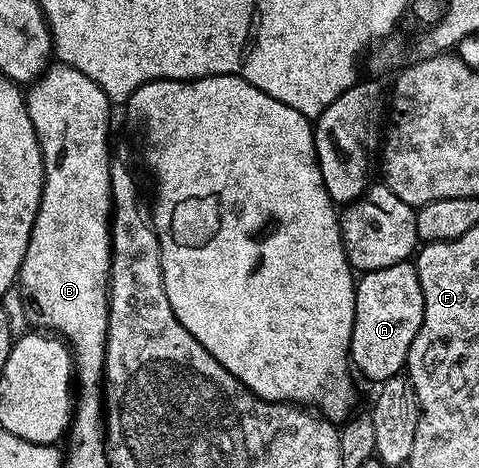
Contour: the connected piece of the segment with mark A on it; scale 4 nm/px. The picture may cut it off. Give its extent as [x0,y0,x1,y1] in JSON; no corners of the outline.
[350,261,424,385]

